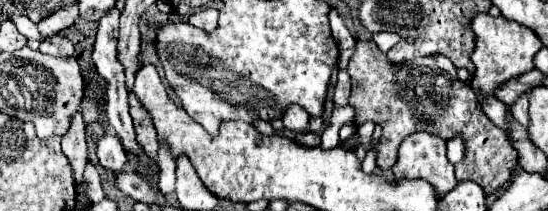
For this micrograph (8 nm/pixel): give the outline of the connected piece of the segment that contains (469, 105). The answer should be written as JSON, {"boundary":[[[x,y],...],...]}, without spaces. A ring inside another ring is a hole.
{"boundary":[[[357,41],[347,71],[351,77],[349,105],[355,109],[355,123],[361,125],[365,121],[373,121],[383,129],[381,139],[375,145],[377,167],[391,169],[401,141],[411,133],[427,131],[443,139],[461,133],[467,141],[467,153],[463,161],[455,165],[457,181],[475,181],[487,191],[485,195],[491,195],[511,183],[517,167],[515,149],[511,149],[505,131],[479,109],[473,89],[455,77],[457,69],[447,57],[435,55],[407,63],[391,63],[373,41]]]}

